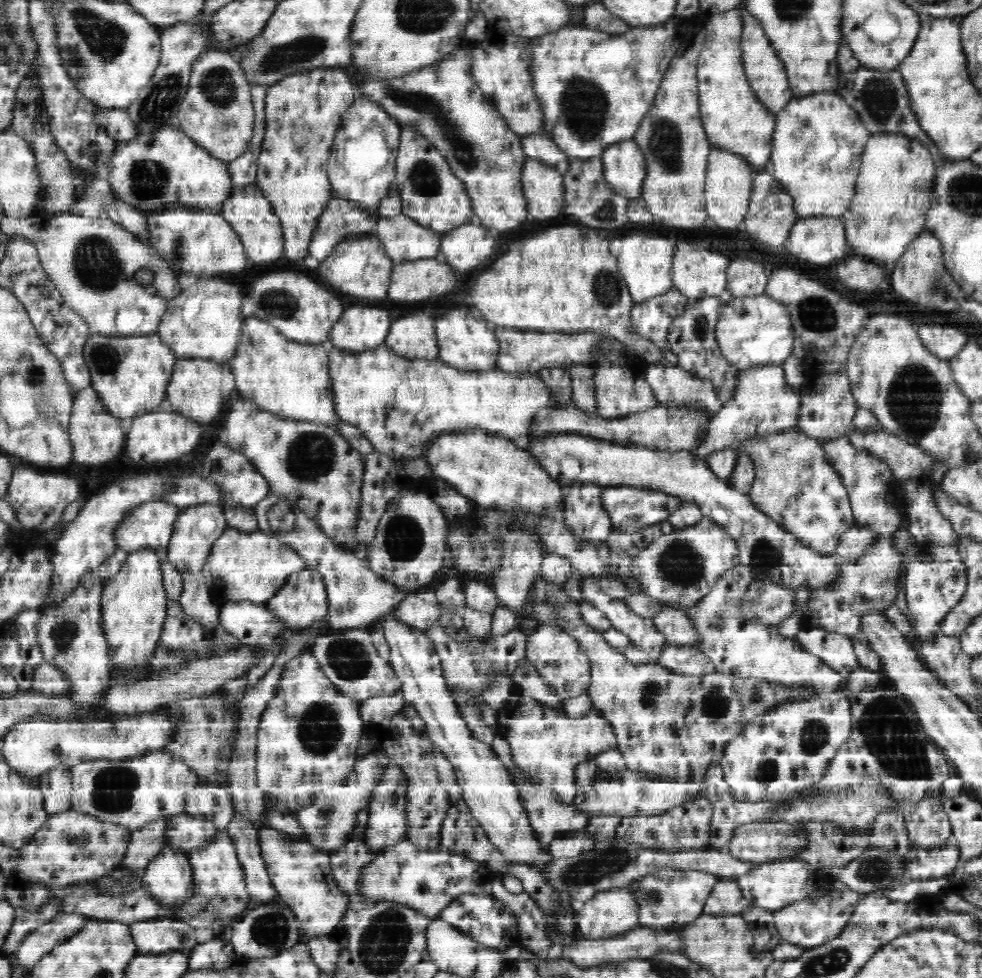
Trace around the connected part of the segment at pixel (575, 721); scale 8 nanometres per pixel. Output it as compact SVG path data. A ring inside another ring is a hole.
M516 694L516 702L507 702L502 710L497 712L496 730L498 735L508 742L513 762L525 773L525 776L529 777L529 784L538 788L546 787L550 791L556 792L557 799L568 805L573 805L577 794L575 774L578 764L586 762L586 760L595 760L596 754L600 754L604 750L616 749L614 728L597 710L593 709L586 716L570 717L561 708L548 708L540 705L532 697L520 694Z

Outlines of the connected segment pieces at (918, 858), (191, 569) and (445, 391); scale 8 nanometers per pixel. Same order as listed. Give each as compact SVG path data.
M950 842L930 849L912 847L903 859L912 879L938 879L950 875L960 864L960 850Z
M202 503L188 506L176 517L175 527L163 555L182 575L201 572L216 539L228 528L223 508L217 503Z
M386 344L358 353L350 353L335 346L327 348L335 412L338 412L339 420L356 426L372 443L375 451L396 460L422 457L428 444L442 433L485 431L521 442L524 436L528 436L528 428L532 428L532 416L557 403L550 389L536 373L506 373L499 369L463 372L439 359L397 356Z

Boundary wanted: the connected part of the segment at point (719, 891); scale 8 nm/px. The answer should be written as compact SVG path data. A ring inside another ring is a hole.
M722 878L706 899L703 913L710 915L741 914L749 902L744 898L735 878Z

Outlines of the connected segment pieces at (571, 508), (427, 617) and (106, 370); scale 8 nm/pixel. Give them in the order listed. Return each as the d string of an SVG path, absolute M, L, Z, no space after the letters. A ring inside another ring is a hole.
M570 484L563 521L566 528L582 540L600 546L608 540L613 530L611 520L603 509L601 492L604 487L597 484Z
M411 592L400 602L400 606L393 611L396 619L411 628L426 631L437 624L440 607L435 594L432 592Z
M157 333L145 336L91 335L83 345L90 385L99 393L112 416L134 418L165 406L168 381L178 358Z

